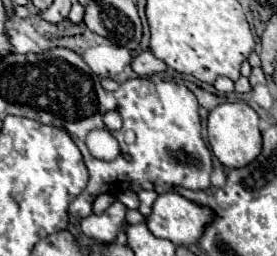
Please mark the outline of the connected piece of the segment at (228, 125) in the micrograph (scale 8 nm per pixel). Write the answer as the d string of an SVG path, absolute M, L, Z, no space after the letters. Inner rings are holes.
M223 103L209 111L207 121L207 141L213 155L225 167L245 167L261 153L261 131L259 115L247 103Z

